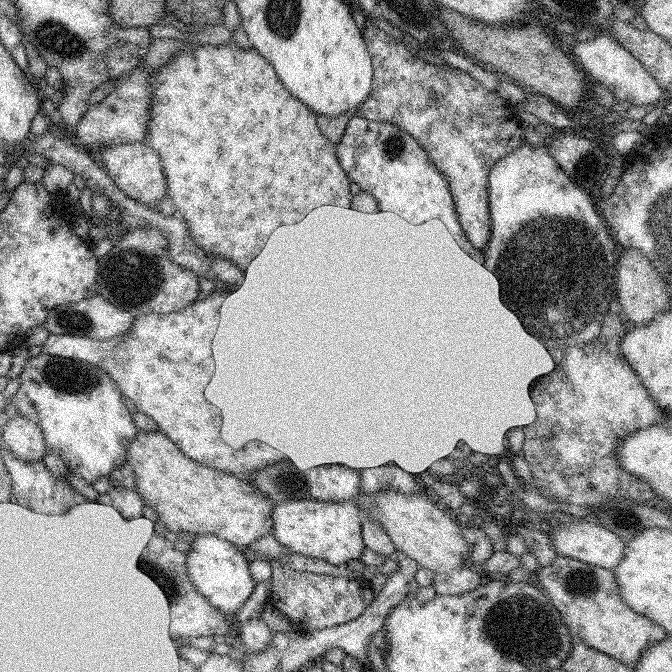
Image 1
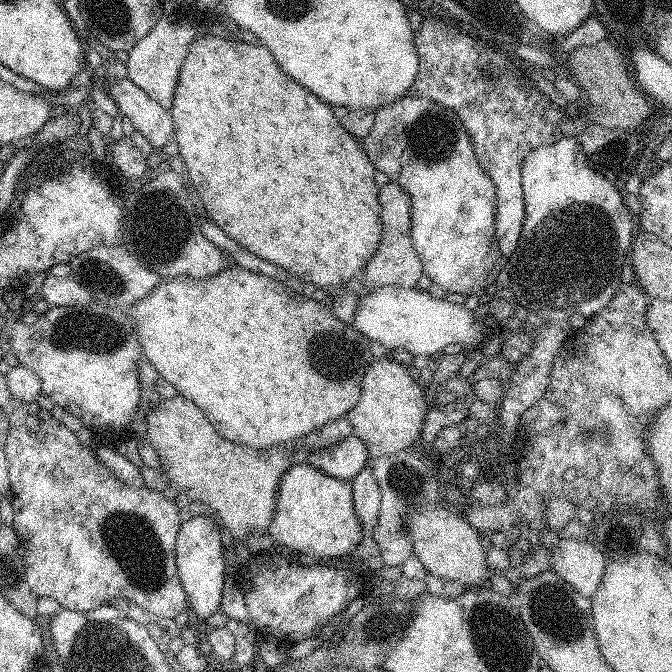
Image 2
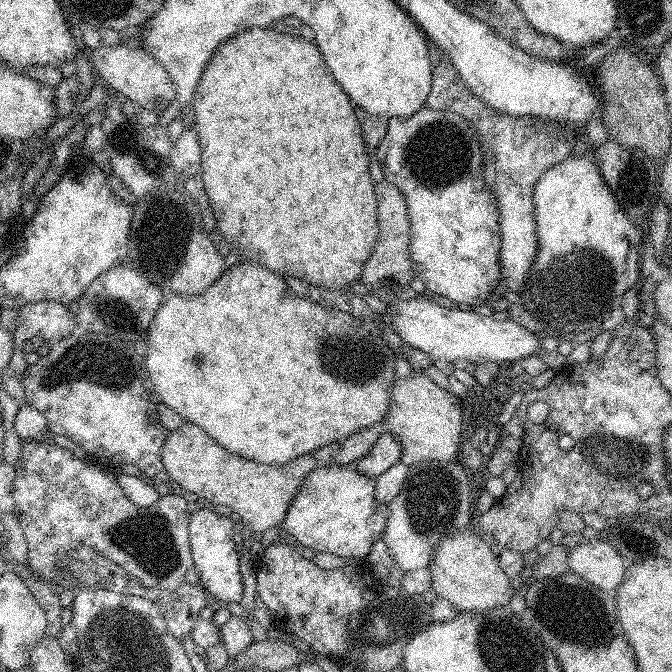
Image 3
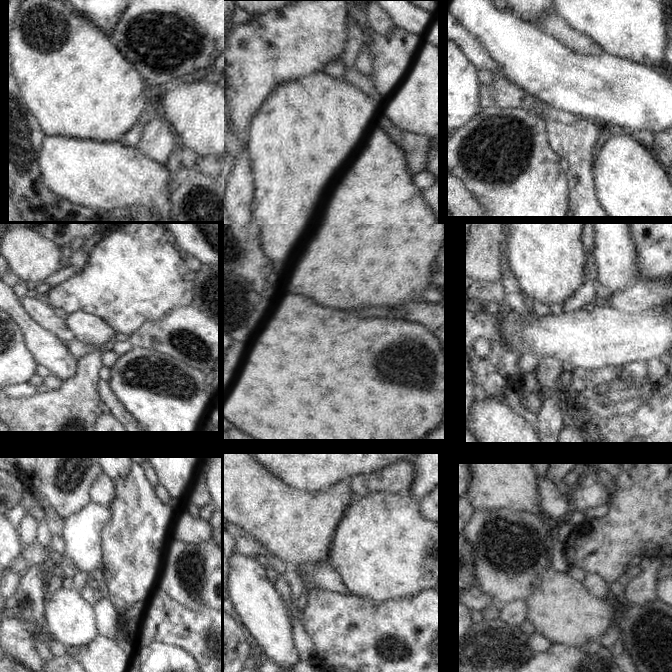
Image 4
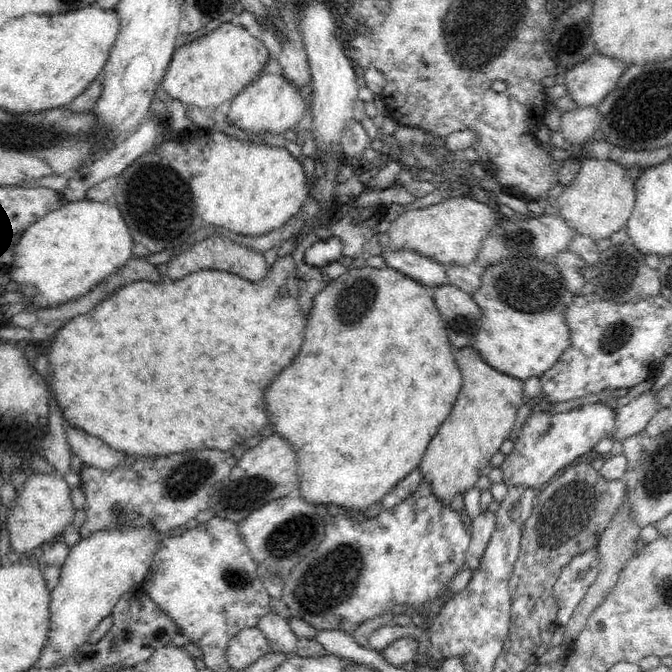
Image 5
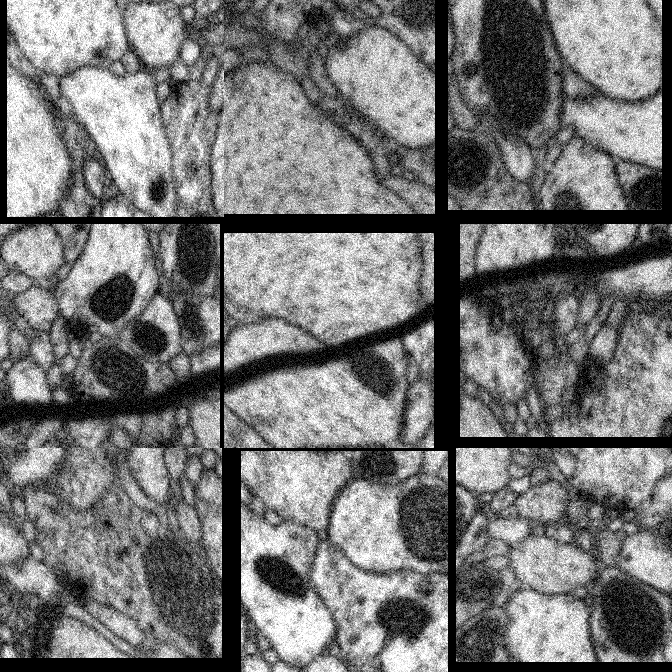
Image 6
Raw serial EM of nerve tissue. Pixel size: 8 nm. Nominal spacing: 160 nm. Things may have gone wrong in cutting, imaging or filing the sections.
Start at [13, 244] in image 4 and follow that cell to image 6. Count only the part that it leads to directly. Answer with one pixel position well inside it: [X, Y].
[39, 253]

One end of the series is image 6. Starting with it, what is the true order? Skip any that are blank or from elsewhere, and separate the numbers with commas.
6, 5, 4, 3, 2, 1

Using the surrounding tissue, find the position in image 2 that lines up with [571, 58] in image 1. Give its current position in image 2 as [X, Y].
[599, 45]

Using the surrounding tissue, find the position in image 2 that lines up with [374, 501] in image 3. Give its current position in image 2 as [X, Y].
[364, 499]

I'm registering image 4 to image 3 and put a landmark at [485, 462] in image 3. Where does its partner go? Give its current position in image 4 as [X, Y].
[550, 499]

